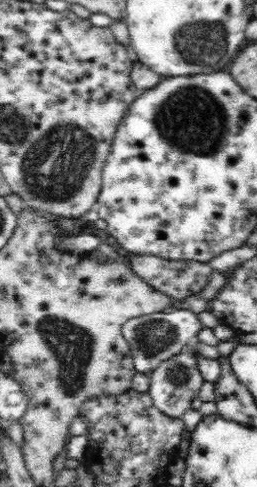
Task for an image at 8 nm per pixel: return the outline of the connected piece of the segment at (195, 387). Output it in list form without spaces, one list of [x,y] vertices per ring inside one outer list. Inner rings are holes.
[[[180,351],[159,363],[150,372],[149,393],[156,408],[166,416],[180,419],[191,409],[191,402],[198,398],[206,382],[198,369],[197,354]]]

